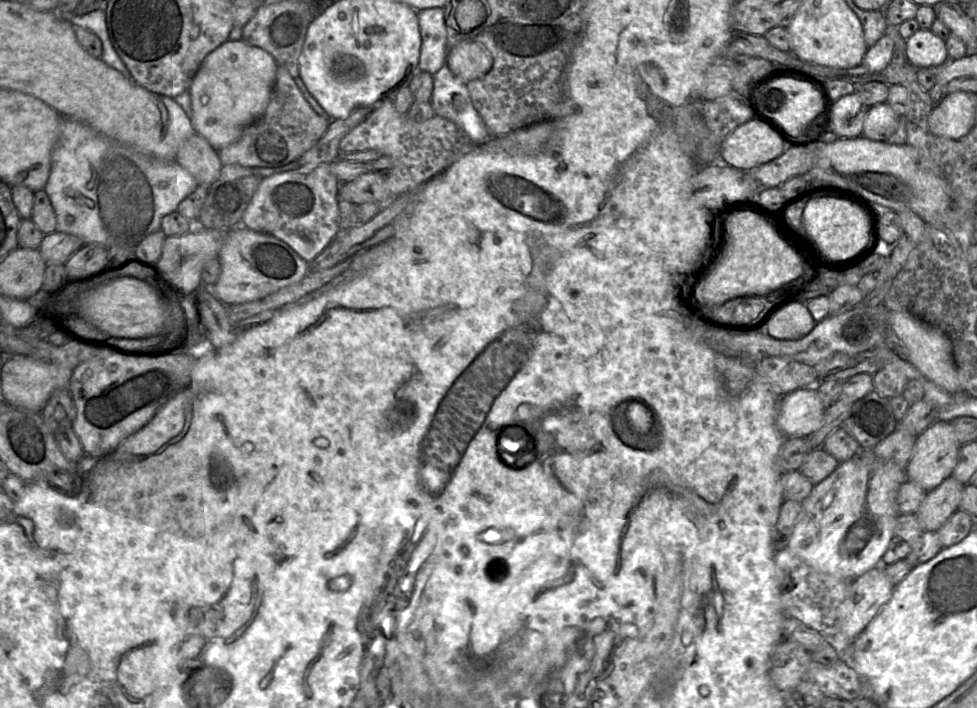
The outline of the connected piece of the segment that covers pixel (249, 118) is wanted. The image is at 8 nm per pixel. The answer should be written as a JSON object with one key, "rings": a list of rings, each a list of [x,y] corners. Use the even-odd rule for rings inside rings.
{"rings":[[[227,40],[209,53],[196,72],[189,89],[191,124],[219,151],[236,141],[245,128],[261,117],[269,104],[278,64],[265,50],[245,41]]]}

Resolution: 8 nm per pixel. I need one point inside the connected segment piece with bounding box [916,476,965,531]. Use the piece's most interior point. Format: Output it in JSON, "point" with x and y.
{"point":[942,502]}

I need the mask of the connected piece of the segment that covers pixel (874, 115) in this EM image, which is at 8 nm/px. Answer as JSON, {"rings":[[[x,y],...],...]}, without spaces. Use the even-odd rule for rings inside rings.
{"rings":[[[888,103],[871,106],[864,119],[862,136],[886,142],[897,130],[899,118]]]}

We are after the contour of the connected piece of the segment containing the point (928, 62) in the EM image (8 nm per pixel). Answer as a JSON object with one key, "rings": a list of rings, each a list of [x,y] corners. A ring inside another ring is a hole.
{"rings":[[[921,28],[906,40],[906,56],[916,68],[936,68],[949,60],[945,41]]]}

